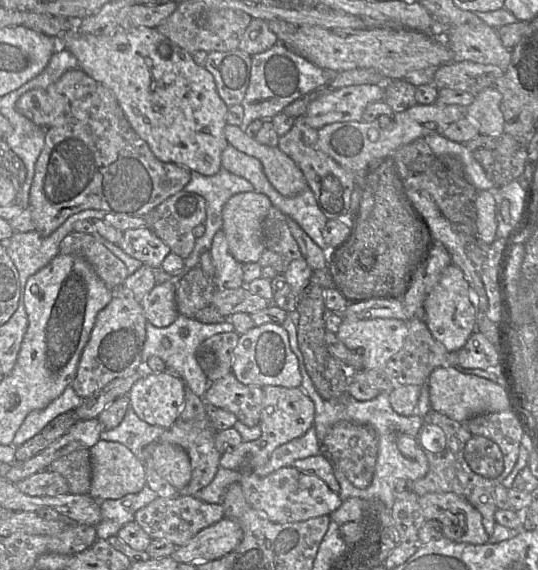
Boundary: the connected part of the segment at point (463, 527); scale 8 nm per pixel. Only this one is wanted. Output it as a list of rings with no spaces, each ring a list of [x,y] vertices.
[[[428,493],[419,496],[426,521],[437,521],[443,537],[458,543],[486,544],[489,535],[482,524],[481,513],[467,500],[452,493]]]

